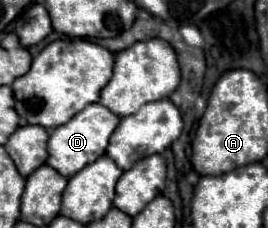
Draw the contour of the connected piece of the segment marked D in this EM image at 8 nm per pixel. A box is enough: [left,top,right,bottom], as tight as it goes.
[48,104,120,178]

